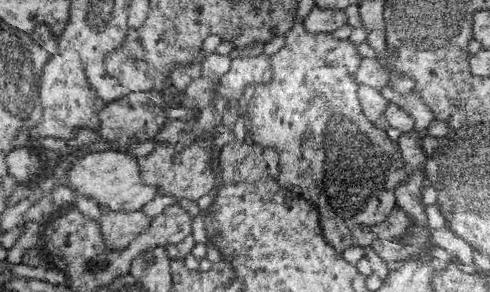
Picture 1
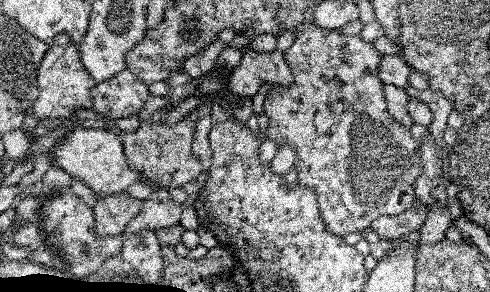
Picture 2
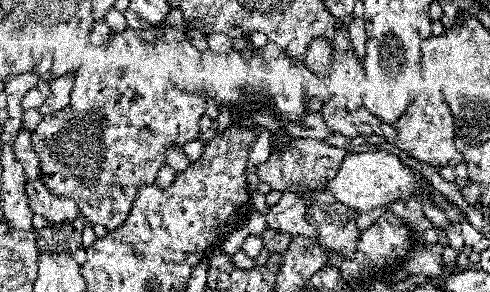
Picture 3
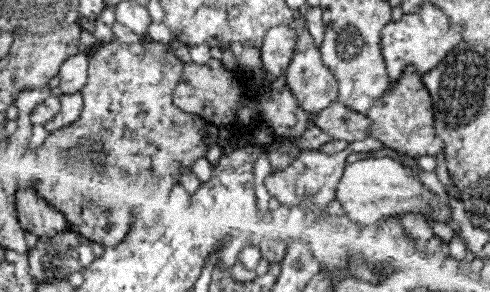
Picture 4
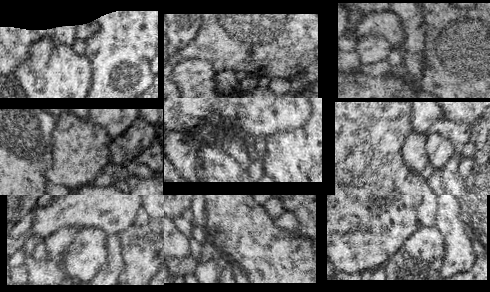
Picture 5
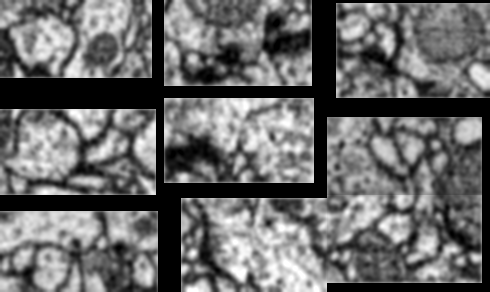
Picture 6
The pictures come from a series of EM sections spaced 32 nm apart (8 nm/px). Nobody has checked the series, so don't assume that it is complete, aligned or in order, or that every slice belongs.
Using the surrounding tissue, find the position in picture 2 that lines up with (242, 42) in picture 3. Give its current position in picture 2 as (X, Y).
(244, 38)

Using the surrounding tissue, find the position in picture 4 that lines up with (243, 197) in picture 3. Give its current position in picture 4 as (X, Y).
(254, 214)

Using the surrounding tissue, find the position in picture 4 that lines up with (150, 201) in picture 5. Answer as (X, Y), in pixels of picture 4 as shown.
(328, 190)

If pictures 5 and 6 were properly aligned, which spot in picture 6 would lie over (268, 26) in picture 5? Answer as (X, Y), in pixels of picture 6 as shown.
(236, 7)

